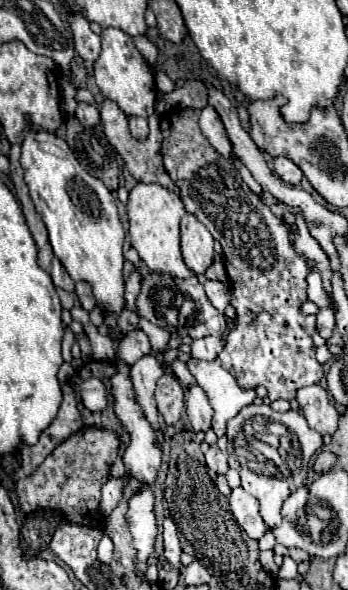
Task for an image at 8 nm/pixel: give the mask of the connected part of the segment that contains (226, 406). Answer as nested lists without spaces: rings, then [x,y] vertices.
[[[219,359],[213,361],[187,361],[189,371],[197,379],[197,385],[207,393],[209,403],[213,405],[213,431],[217,437],[225,435],[225,423],[237,413],[235,405],[251,405],[255,399],[255,391],[241,389],[229,371],[225,371]]]

